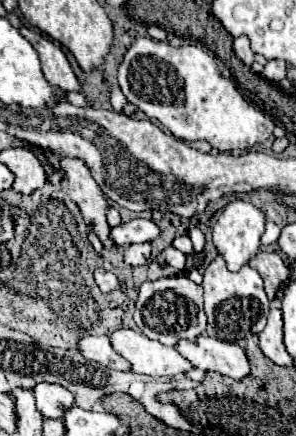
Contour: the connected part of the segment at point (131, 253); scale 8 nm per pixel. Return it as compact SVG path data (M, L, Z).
M140 243L140 245L130 245L124 251L124 261L128 265L146 265L150 259L150 243Z

